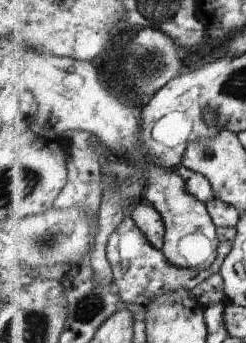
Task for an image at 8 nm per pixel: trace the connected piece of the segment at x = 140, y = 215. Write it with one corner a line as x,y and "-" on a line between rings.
145,201
135,204
129,214
154,248
163,250
166,226
160,212

